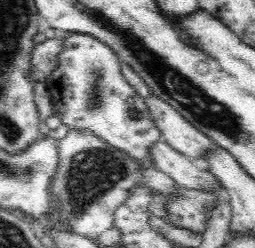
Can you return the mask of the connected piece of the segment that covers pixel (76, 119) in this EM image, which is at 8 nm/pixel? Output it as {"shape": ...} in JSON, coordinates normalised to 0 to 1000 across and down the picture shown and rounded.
{"shape":[[[345,137],[243,141],[220,286],[180,323],[180,363],[247,500],[345,504],[443,589],[584,657],[580,581],[627,544],[580,476],[569,427],[545,411],[545,379],[486,323],[467,254],[463,226],[424,185]]]}

